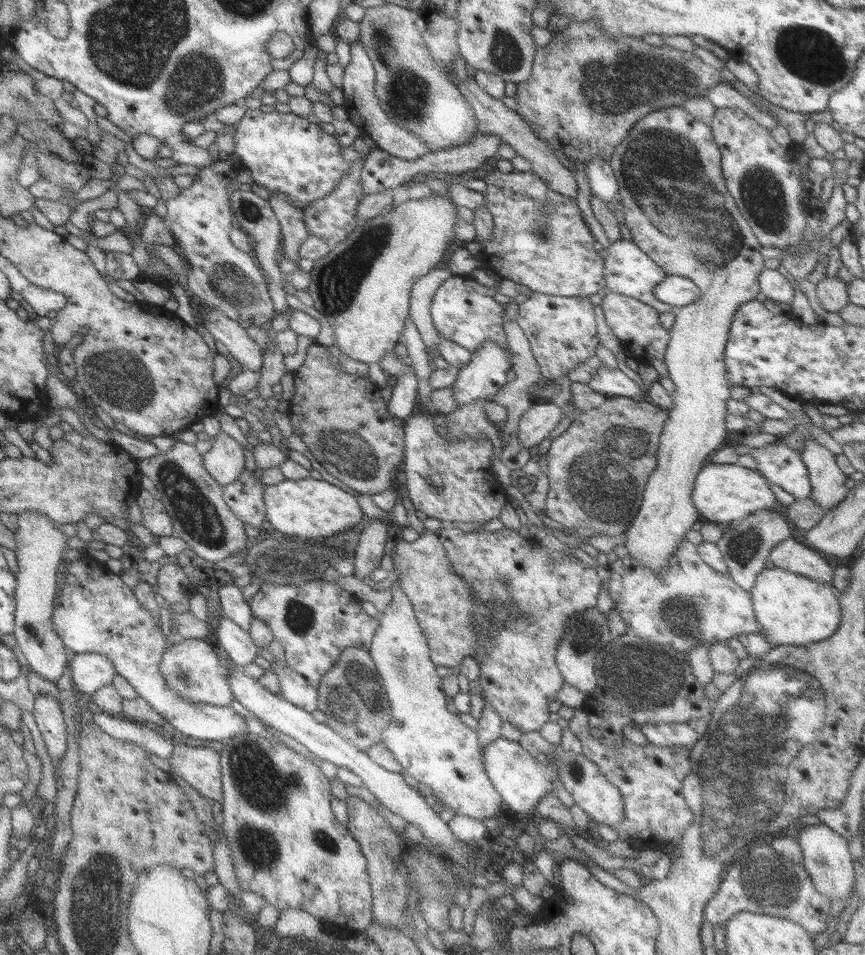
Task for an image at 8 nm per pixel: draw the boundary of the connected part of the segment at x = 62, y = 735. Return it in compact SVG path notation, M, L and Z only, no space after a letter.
M48 694L35 696L32 715L51 759L51 766L55 767L65 753L66 742L66 724L60 706Z

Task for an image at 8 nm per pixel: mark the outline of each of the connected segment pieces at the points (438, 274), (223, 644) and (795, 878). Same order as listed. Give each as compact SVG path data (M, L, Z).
M431 269L431 272L421 276L410 290L408 318L411 320L411 324L415 326L415 330L417 330L419 338L421 338L421 342L423 342L426 352L433 355L439 338L437 338L438 333L430 320L430 303L433 294L437 291L437 287L451 276L449 269Z
M221 617L218 620L215 636L217 646L227 654L231 667L241 668L252 662L257 655L257 648L249 633L226 618Z
M757 842L747 854L726 868L719 889L703 907L703 918L704 922L714 926L723 925L739 912L783 917L801 926L813 938L817 932L825 930L829 910L829 901L813 889L801 864L781 858L766 842Z

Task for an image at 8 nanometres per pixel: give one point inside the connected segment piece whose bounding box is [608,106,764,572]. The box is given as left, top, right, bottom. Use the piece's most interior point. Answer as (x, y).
(671, 191)

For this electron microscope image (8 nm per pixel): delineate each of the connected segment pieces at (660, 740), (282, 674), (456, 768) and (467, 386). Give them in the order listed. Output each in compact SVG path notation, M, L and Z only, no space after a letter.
M642 724L639 731L653 747L675 747L690 750L699 734L685 724Z
M271 662L271 672L276 674L279 683L278 695L287 702L293 704L297 708L302 708L307 712L313 712L317 708L318 700L318 689L312 687L299 673L293 672L285 664L282 666L277 665L277 663Z
M393 572L389 576L392 578L391 586L388 588L391 600L382 611L369 648L366 650L372 662L375 663L376 673L380 678L384 697L390 710L390 720L386 728L380 732L379 745L385 747L401 769L405 770L417 783L428 786L432 796L439 799L455 815L481 822L484 819L502 816L501 800L484 772L477 733L461 722L457 714L445 709L445 694L440 687L436 667L428 657L426 637L423 636L416 621L410 600L400 589Z
M489 341L483 343L479 351L470 354L469 362L463 365L450 385L451 394L457 407L463 407L475 401L483 401L488 396L494 396L505 383L505 372L511 366L510 358L501 347Z

